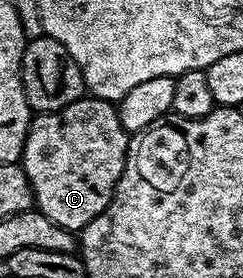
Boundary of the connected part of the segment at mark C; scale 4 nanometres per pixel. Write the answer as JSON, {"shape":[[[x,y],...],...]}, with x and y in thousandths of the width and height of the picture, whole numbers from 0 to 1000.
{"shape":[[[346,345],[247,396],[148,406],[111,468],[86,572],[95,615],[128,665],[140,737],[202,777],[218,806],[296,835],[337,835],[387,784],[432,763],[523,586],[527,507],[531,486],[498,446],[477,371],[436,367],[424,353]]]}

